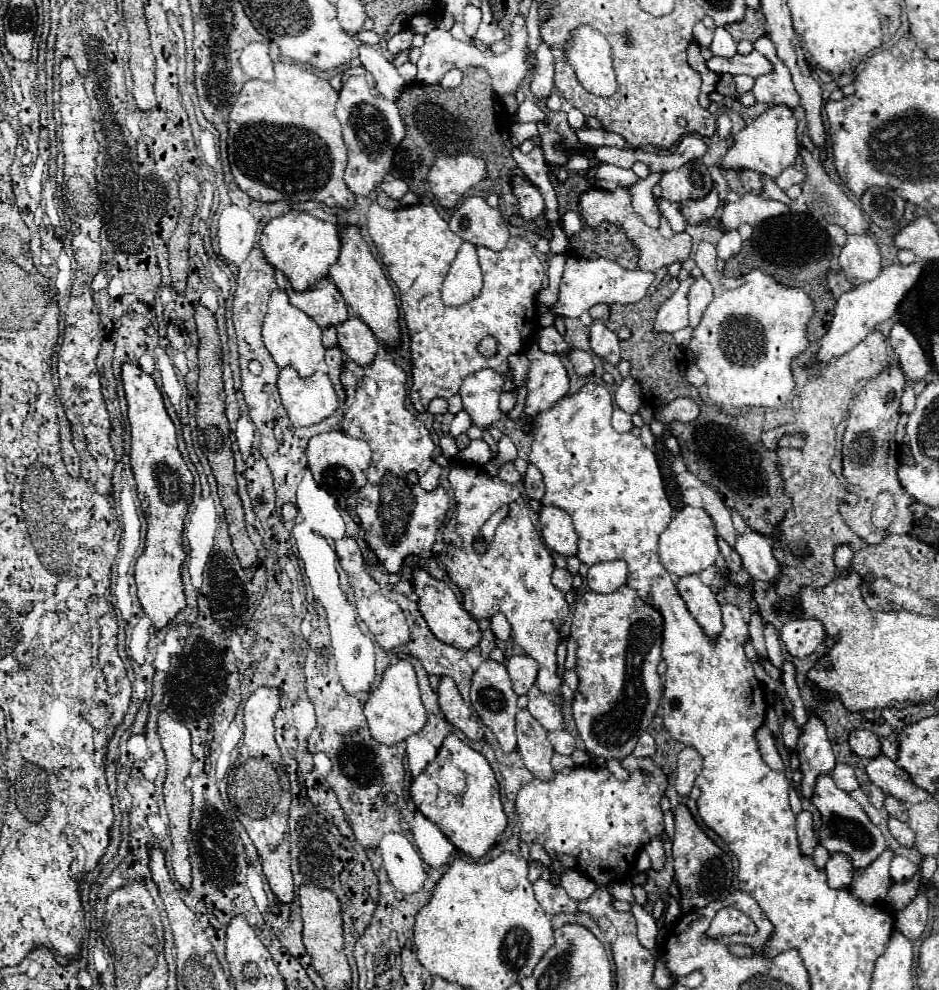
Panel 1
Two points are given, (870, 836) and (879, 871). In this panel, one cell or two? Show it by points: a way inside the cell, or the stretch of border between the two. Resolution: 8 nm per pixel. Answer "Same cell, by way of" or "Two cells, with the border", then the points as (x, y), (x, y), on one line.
Two cells, with the border (854, 870), (862, 870), (862, 868), (870, 866), (871, 863), (875, 862), (875, 859), (879, 858), (879, 855), (883, 854), (885, 849), (888, 849)

